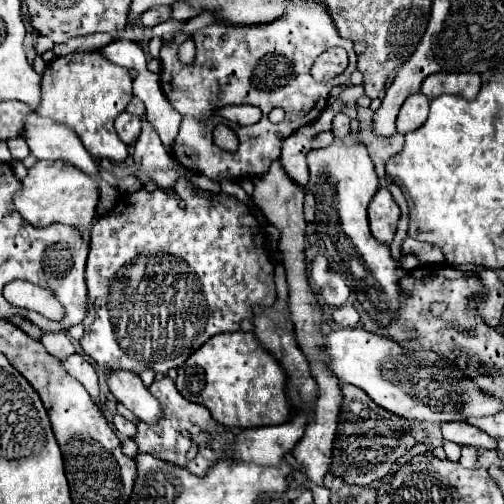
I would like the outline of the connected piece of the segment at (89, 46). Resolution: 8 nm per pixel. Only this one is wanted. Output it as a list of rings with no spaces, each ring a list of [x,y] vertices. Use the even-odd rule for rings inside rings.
[[[91,34],[91,36],[83,36],[83,38],[71,38],[65,44],[57,44],[53,48],[53,54],[67,56],[67,54],[75,54],[75,52],[97,52],[111,42],[113,40],[107,34]]]

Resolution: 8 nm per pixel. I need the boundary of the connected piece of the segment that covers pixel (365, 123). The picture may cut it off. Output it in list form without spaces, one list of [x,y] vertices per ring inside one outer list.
[[[359,108],[359,134],[361,134],[361,142],[367,146],[369,150],[369,156],[375,164],[375,170],[377,170],[377,176],[379,178],[389,178],[389,174],[385,172],[385,164],[397,156],[403,148],[403,136],[401,134],[395,134],[391,138],[381,138],[377,134],[373,134],[371,130],[371,118],[373,118],[373,110],[369,108]]]

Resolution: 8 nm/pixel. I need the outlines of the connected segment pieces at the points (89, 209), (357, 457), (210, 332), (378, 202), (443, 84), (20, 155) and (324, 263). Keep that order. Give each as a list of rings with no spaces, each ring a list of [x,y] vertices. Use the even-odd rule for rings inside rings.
[[[39,160],[23,180],[23,190],[15,196],[13,204],[21,212],[21,216],[31,222],[33,226],[49,226],[53,222],[75,226],[75,228],[89,228],[95,216],[99,200],[99,184],[91,180],[79,168],[71,168],[63,164],[63,160]]]
[[[343,384],[343,392],[345,402],[339,416],[331,472],[341,476],[347,484],[369,486],[371,482],[381,480],[389,472],[391,464],[401,458],[411,446],[415,446],[415,438],[409,432],[411,422],[381,410],[361,388]]]
[[[181,176],[177,178],[175,186],[169,190],[161,190],[155,188],[153,192],[147,190],[139,190],[133,194],[121,194],[115,208],[101,216],[93,230],[91,230],[91,244],[89,244],[89,258],[87,258],[87,270],[85,270],[85,282],[87,282],[87,302],[89,302],[89,312],[87,318],[83,320],[83,328],[85,334],[79,340],[85,354],[91,356],[99,368],[107,370],[107,368],[123,368],[123,370],[131,370],[135,374],[151,368],[157,370],[159,374],[167,374],[169,368],[177,368],[181,366],[197,348],[201,348],[211,336],[221,334],[221,332],[235,332],[239,330],[241,320],[251,320],[253,318],[253,307],[262,306],[269,307],[277,294],[275,294],[274,279],[274,263],[272,262],[268,253],[266,234],[257,233],[253,234],[251,228],[243,222],[243,220],[253,220],[249,206],[241,200],[237,200],[235,196],[229,196],[225,192],[213,194],[211,198],[199,196],[197,194],[197,186]],[[187,266],[191,268],[191,272],[195,276],[187,276]]]
[[[381,188],[369,204],[369,224],[371,224],[373,236],[383,244],[391,244],[397,230],[399,216],[401,216],[401,210],[395,204],[391,192],[387,188]]]
[[[431,74],[423,80],[421,84],[421,94],[425,94],[429,100],[441,96],[441,94],[453,94],[453,96],[463,96],[467,100],[475,98],[477,92],[481,90],[481,76],[479,74]]]
[[[21,136],[7,140],[7,144],[9,144],[9,150],[11,150],[11,154],[13,154],[13,158],[15,158],[15,160],[25,160],[25,158],[29,156],[27,142],[25,142]]]
[[[319,254],[313,260],[313,268],[311,268],[311,284],[315,290],[319,290],[319,302],[327,304],[327,306],[343,306],[351,294],[345,278],[331,268],[329,260]]]

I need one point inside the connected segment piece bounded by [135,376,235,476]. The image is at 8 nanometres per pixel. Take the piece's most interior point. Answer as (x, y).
(186, 435)

